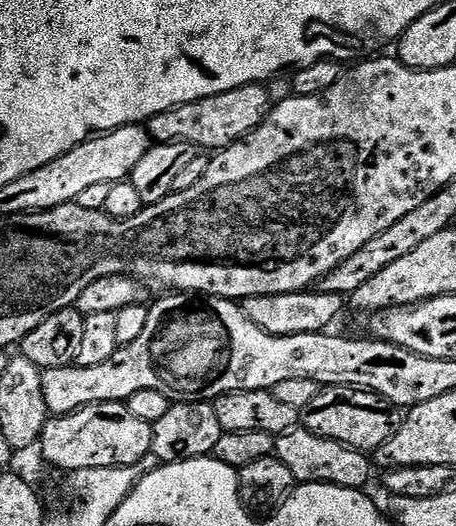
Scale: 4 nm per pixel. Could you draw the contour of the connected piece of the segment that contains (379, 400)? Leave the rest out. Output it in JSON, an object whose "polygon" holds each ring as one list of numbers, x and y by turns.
{"polygon":[[329,386,321,389,319,396,313,400,311,404,306,404,306,408,302,412,302,426,303,429,314,432,314,436,322,436,326,440,338,440,338,444,346,444,355,450,363,450,365,452,375,452,382,444,386,444,386,440,390,440,395,436,398,427,402,422,402,414,397,407,393,406,391,402,387,402,381,394,374,394,371,390,360,390,356,386]]}

